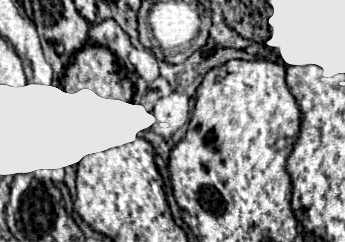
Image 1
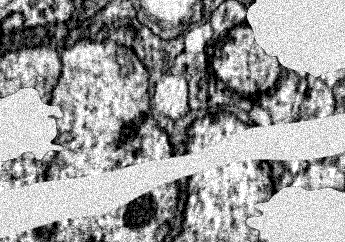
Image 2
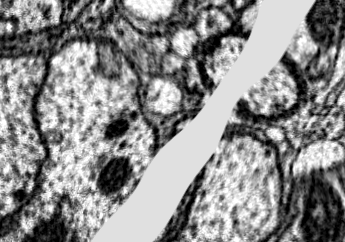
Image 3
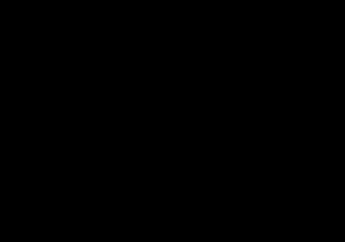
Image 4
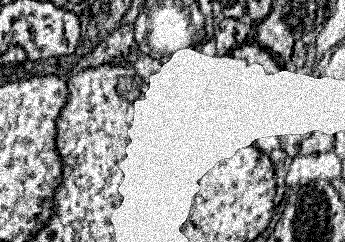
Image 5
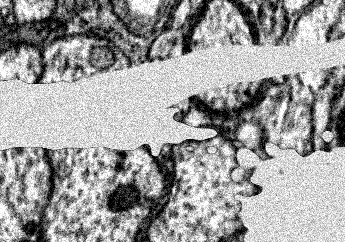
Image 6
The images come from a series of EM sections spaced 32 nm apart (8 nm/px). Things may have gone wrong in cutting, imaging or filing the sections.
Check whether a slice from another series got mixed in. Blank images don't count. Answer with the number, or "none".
none

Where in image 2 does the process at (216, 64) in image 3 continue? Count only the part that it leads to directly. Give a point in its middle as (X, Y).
(249, 63)

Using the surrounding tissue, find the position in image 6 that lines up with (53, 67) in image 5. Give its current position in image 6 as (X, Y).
(28, 34)

